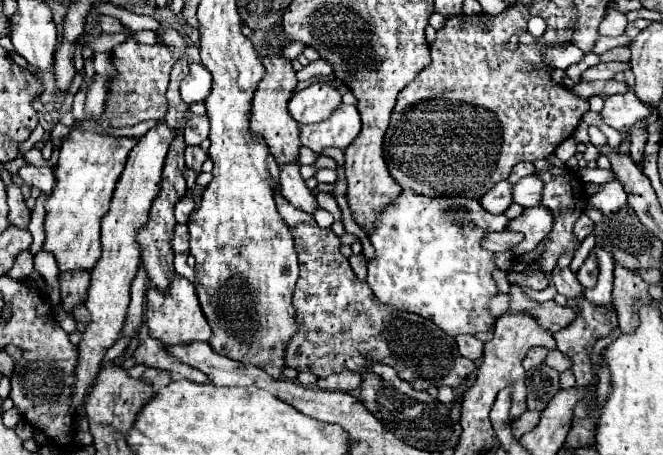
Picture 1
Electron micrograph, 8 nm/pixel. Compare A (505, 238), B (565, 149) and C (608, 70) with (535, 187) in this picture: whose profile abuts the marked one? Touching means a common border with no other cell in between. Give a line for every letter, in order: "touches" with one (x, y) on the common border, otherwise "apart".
A: apart
B: apart
C: apart

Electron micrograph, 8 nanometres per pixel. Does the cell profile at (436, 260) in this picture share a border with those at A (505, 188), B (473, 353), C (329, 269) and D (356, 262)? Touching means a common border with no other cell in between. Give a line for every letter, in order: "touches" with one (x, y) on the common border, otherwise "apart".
A: touches (488, 210)
B: touches (465, 333)
C: touches (408, 311)
D: touches (366, 271)

